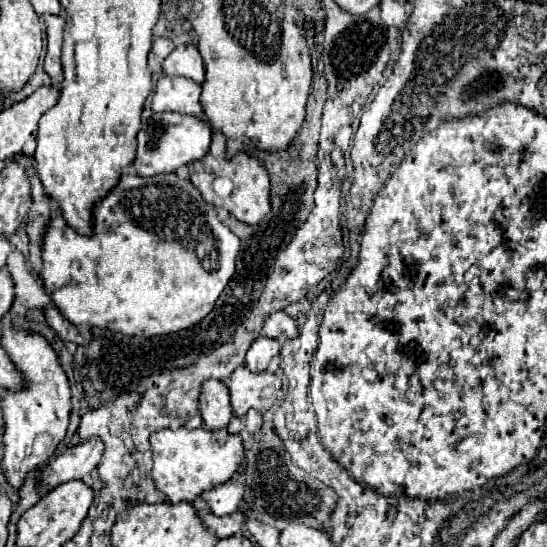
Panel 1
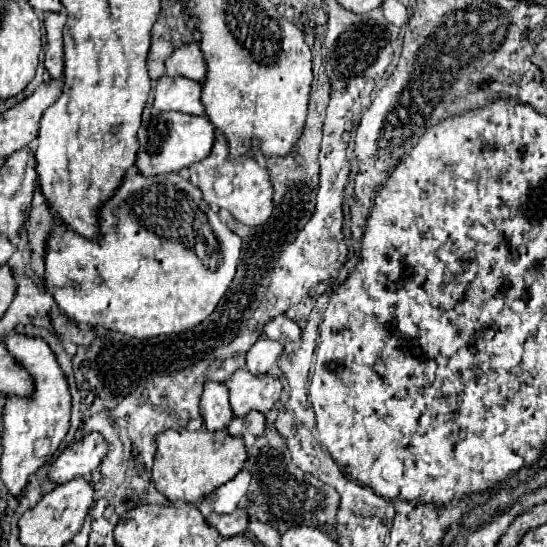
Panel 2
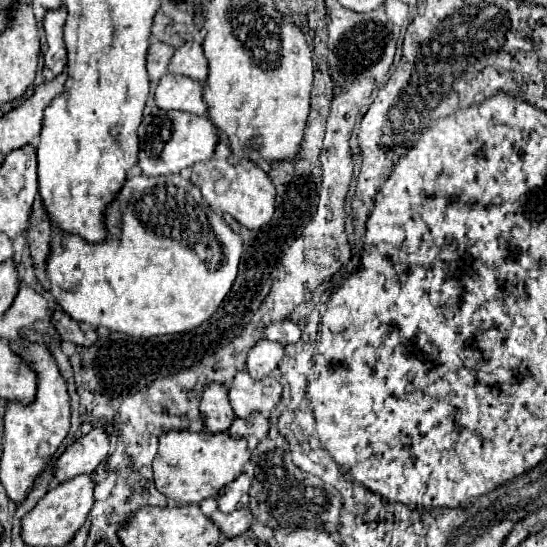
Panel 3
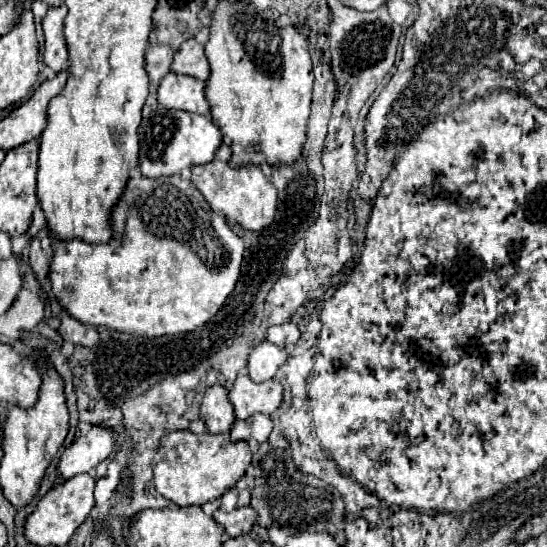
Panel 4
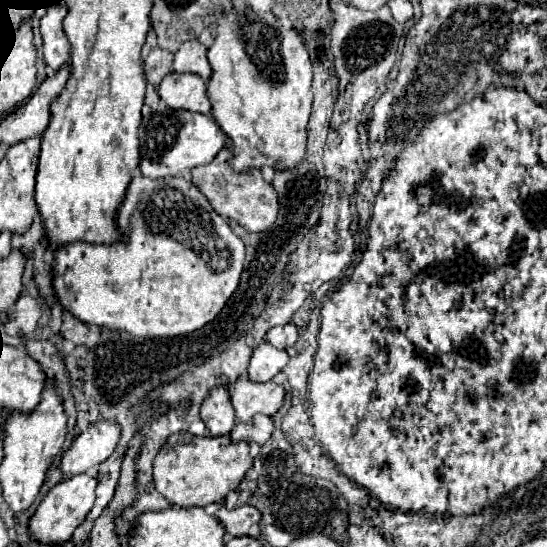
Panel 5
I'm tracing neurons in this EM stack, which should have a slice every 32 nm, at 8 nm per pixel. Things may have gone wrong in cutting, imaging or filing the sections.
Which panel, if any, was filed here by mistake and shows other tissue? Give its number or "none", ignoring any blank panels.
none

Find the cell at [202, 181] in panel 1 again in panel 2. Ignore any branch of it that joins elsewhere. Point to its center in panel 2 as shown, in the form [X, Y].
[239, 185]

